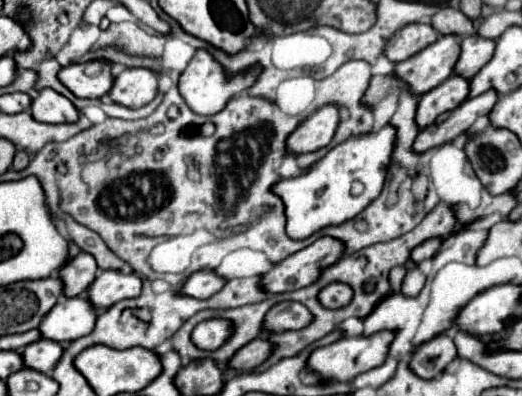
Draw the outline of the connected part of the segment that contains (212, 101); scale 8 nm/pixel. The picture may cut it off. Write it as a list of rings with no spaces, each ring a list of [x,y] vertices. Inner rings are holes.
[[[199,49],[193,59],[189,61],[187,69],[181,73],[181,79],[179,79],[179,93],[181,97],[185,99],[185,103],[199,115],[213,115],[217,111],[221,111],[225,107],[225,103],[231,99],[231,97],[237,97],[241,93],[245,93],[253,81],[255,81],[255,75],[259,73],[259,67],[255,67],[253,71],[249,71],[247,75],[237,75],[233,79],[229,79],[223,71],[223,67],[205,51],[205,49]]]

